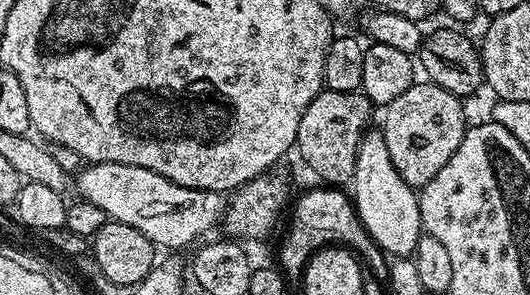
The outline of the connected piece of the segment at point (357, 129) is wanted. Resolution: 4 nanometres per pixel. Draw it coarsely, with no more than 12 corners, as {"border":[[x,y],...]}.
{"border":[[320,91],[295,147],[327,185],[355,178],[373,105],[359,91]]}

